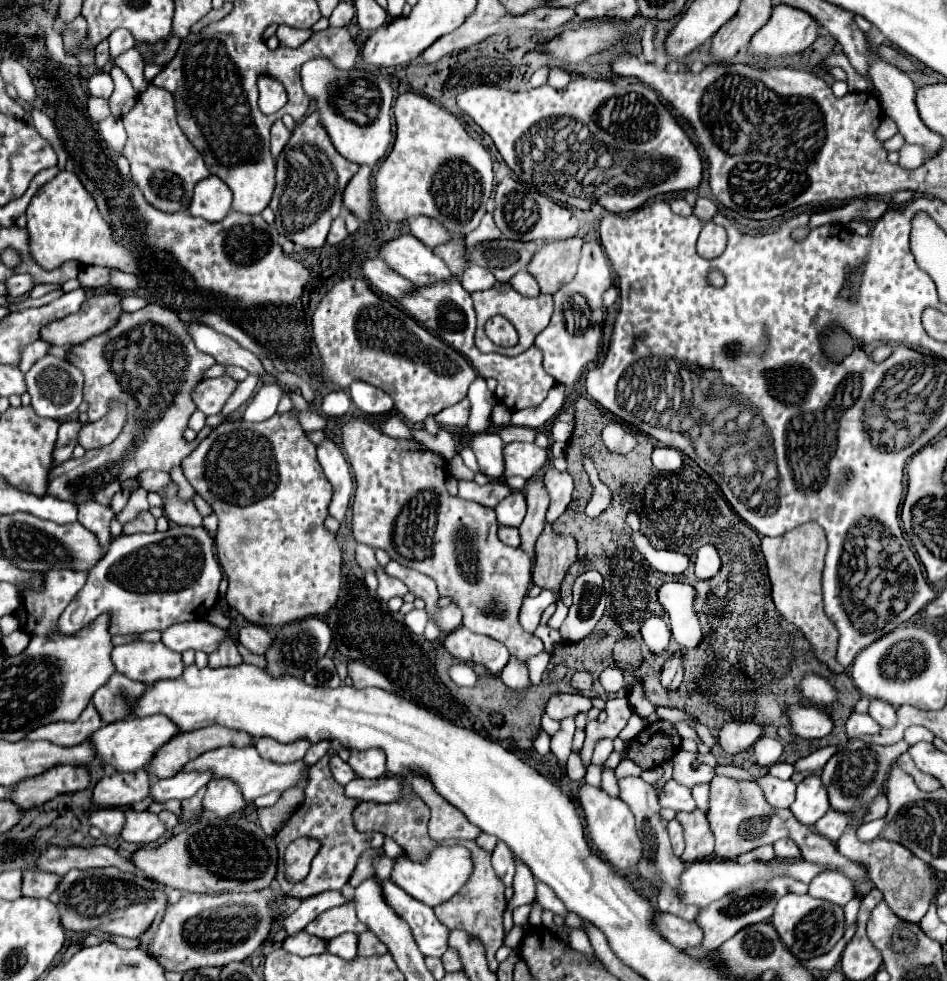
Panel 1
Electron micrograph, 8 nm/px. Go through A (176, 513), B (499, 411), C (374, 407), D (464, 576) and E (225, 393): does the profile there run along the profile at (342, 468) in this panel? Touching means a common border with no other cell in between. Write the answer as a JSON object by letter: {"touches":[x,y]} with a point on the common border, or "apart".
{"A":"apart","B":"apart","C":"apart","D":{"touches":[351,473]},"E":"apart"}

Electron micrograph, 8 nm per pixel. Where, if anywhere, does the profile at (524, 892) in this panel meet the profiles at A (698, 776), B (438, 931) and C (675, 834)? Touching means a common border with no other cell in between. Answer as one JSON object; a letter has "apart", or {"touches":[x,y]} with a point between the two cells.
{"A":"apart","B":"apart","C":"apart"}

